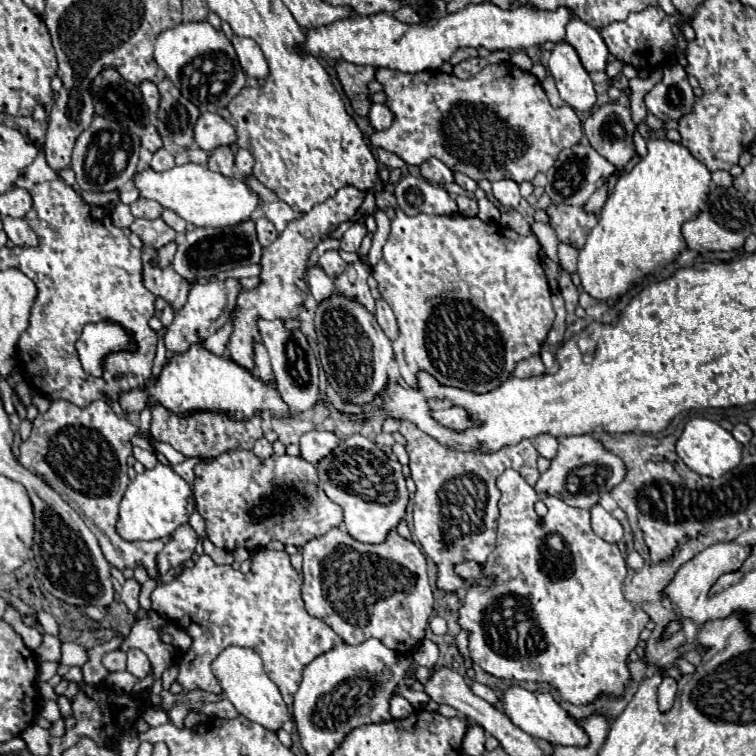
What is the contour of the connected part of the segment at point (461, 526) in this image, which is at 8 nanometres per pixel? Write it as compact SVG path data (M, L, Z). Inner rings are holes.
M400 423L398 429L406 439L406 451L410 457L410 475L416 483L414 497L414 535L420 541L424 553L436 563L438 581L436 587L444 593L456 595L466 589L468 583L454 567L462 561L486 563L486 557L496 547L496 523L498 523L498 501L500 489L496 487L498 475L508 467L518 471L530 485L540 477L534 445L526 439L518 445L504 447L492 455L448 451L448 447L436 443L430 435L424 435L414 423Z

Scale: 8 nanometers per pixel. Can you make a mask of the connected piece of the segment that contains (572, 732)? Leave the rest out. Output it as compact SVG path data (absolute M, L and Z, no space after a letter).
M510 685L502 691L498 705L502 707L502 713L510 717L510 721L526 731L528 735L548 741L552 745L568 745L568 747L586 747L590 743L590 737L586 735L580 721L568 715L568 711L552 697L552 693L540 693L540 691L528 691L520 685Z

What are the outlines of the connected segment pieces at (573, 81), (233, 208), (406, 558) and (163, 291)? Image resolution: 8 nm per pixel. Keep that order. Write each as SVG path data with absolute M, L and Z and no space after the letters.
M562 41L556 43L548 61L560 97L576 111L588 111L596 103L596 93L588 71L582 67L576 49Z
M196 163L172 167L162 173L156 173L148 167L134 177L134 185L142 197L158 201L162 207L176 211L182 219L196 227L234 227L242 221L248 221L260 203L260 197L242 179L224 177Z
M334 527L326 535L310 539L302 547L302 557L304 557L302 599L310 615L328 623L346 643L356 645L362 643L364 639L376 637L386 647L400 651L400 655L414 653L414 649L424 637L434 597L426 575L426 557L412 541L406 541L396 531L392 531L392 535L388 535L384 543L366 545L352 539L342 527Z
M144 247L142 249L142 259L144 259L144 285L156 295L164 297L176 311L186 303L190 283L186 279L180 279L172 267L154 267L152 257L156 255L154 249Z

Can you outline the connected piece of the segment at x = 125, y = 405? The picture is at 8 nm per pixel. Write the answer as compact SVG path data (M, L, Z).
M202 341L190 345L190 349L184 353L174 353L156 379L146 381L144 387L120 393L118 403L126 413L140 413L146 407L162 405L178 417L186 417L196 411L224 413L234 421L248 421L262 411L270 411L278 419L290 417L288 405L282 401L274 381L262 381L228 355L218 357L206 351Z

